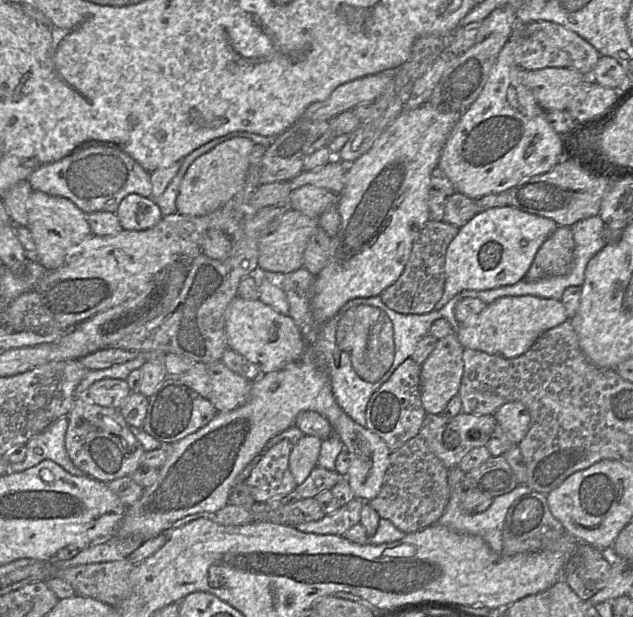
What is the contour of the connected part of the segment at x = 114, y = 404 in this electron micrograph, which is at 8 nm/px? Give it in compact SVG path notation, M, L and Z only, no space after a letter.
M106 378L93 383L87 390L86 397L94 404L120 409L130 393L127 380Z

